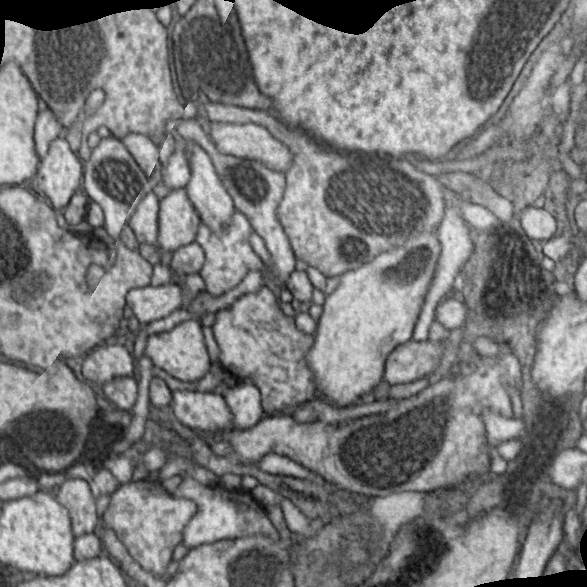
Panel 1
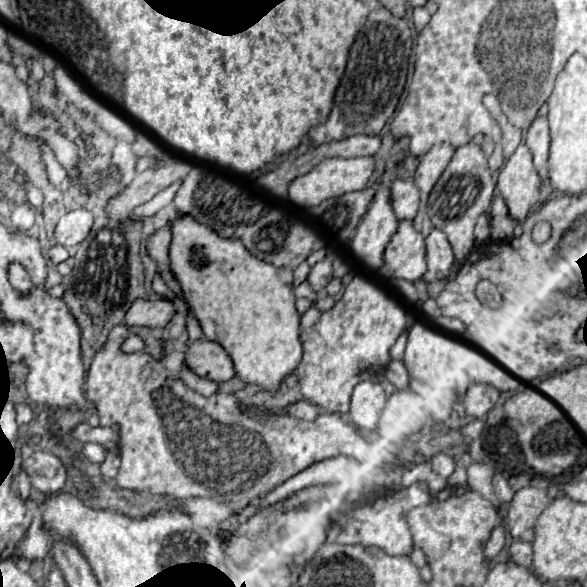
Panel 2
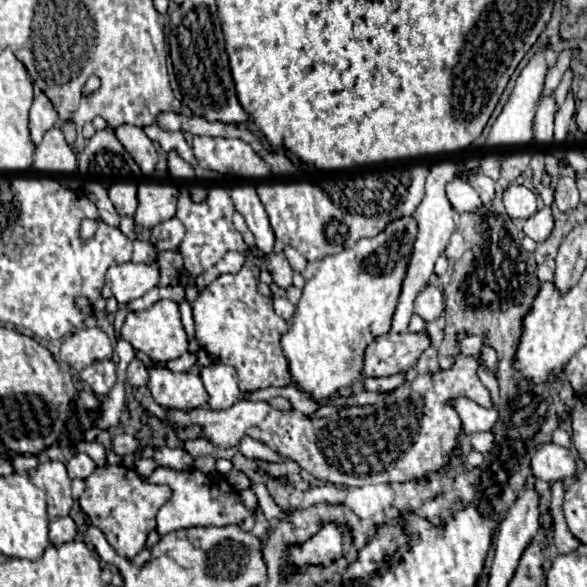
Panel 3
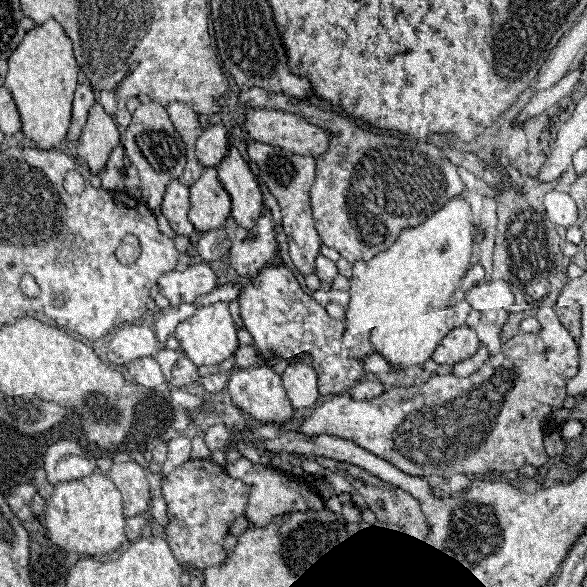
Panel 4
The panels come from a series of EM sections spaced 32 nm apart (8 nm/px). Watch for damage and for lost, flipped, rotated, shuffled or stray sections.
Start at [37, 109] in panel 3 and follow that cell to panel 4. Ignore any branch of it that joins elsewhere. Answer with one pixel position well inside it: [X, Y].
[84, 99]

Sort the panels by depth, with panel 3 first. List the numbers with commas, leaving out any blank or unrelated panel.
3, 1, 2, 4

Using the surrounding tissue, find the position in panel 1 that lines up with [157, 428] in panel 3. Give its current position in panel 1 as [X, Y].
[181, 446]

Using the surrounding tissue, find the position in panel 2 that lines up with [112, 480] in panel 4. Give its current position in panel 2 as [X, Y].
[546, 504]

